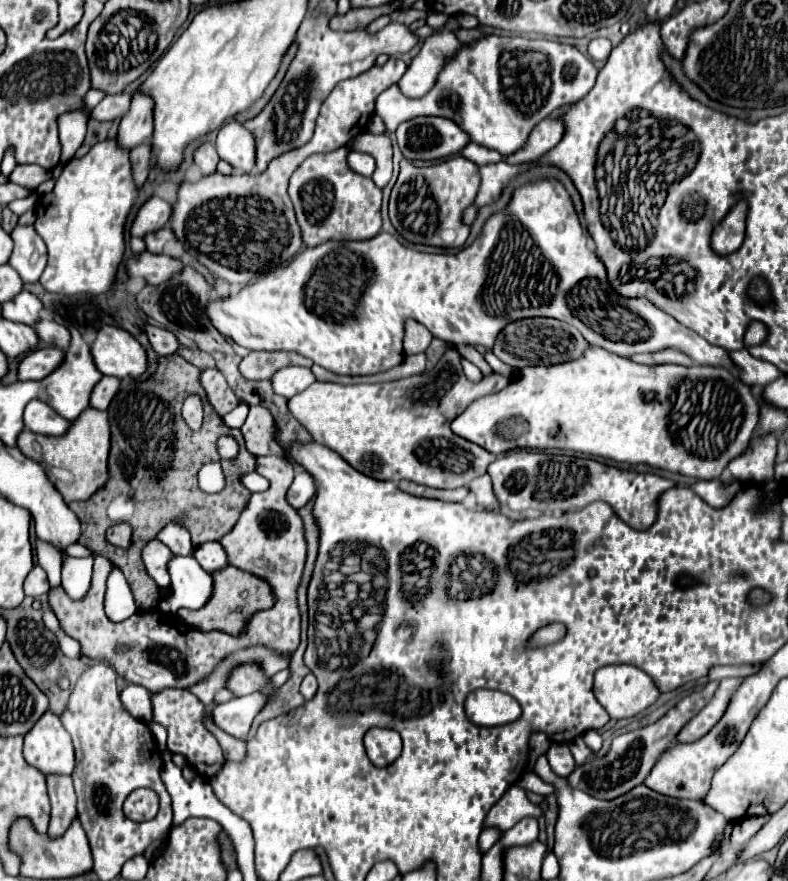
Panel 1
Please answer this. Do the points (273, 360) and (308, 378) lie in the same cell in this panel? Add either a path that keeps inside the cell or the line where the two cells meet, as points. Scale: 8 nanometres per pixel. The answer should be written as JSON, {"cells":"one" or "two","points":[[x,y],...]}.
{"cells":"two","points":[[271,381],[273,379],[274,373],[278,372],[278,369],[288,368],[289,366],[300,366],[311,369]]}

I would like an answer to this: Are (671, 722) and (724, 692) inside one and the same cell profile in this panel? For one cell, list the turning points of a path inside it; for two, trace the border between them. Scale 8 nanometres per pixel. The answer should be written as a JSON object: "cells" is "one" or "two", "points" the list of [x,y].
{"cells":"two","points":[[676,742],[683,726],[688,724],[689,720],[701,712],[713,699],[720,681]]}

